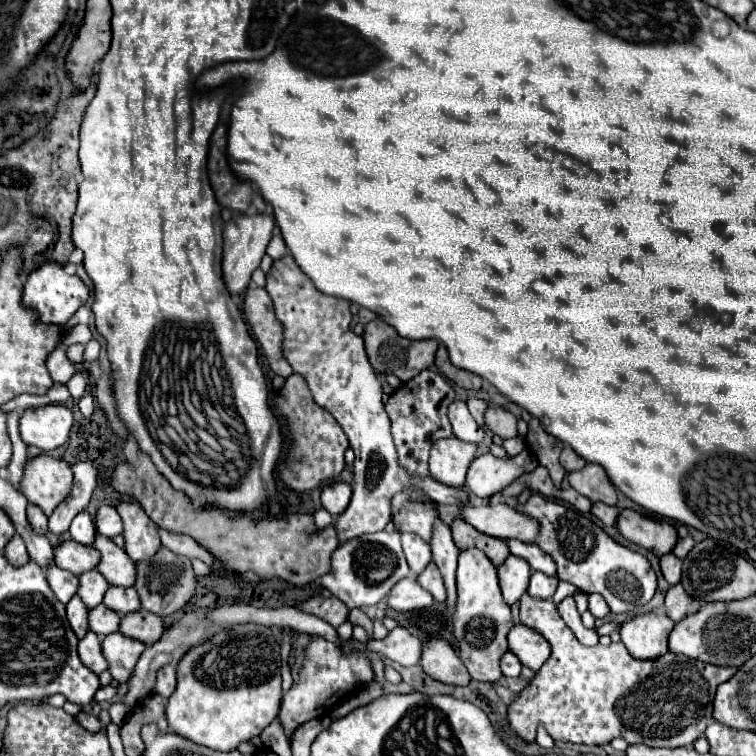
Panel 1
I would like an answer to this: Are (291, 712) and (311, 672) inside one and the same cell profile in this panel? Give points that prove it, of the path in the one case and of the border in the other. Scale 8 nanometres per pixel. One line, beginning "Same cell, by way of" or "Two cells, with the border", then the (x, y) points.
Same cell, by way of (293, 708)

